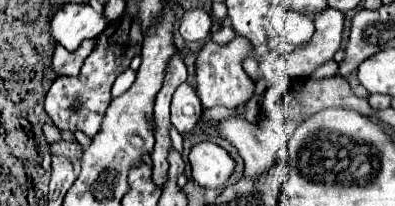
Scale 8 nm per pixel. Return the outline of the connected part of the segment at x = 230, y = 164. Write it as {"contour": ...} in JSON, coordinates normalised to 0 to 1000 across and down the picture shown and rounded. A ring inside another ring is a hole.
{"contour":[[[539,689],[494,699],[478,738],[489,874],[514,913],[565,913],[595,825],[595,777]]]}

